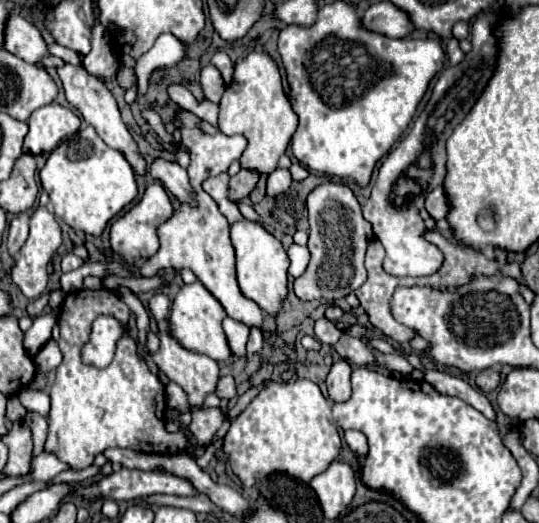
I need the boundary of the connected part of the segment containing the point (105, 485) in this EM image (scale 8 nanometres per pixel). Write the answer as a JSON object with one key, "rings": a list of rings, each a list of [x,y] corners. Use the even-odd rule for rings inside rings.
{"rings":[[[123,467],[121,471],[109,475],[107,479],[99,479],[91,487],[77,489],[77,493],[91,497],[91,499],[101,495],[101,497],[115,499],[115,501],[121,501],[121,499],[137,501],[137,499],[145,499],[155,493],[193,497],[197,495],[197,489],[187,479],[181,479],[163,469],[141,471],[141,469]]]}

